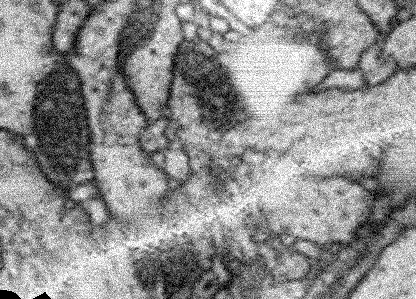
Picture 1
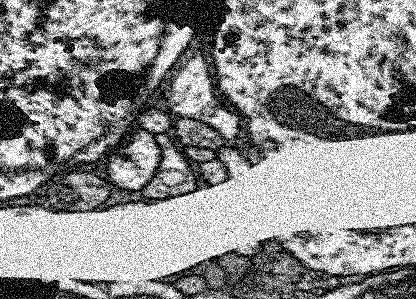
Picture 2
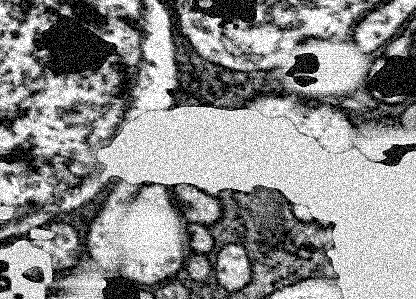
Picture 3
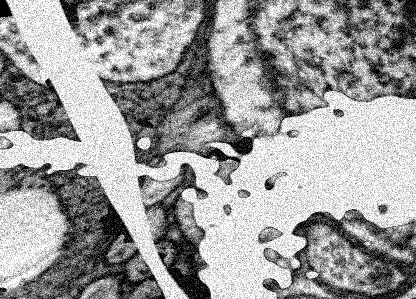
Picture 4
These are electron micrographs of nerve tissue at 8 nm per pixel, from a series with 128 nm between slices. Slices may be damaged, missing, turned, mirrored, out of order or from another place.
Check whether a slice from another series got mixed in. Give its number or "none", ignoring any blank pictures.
1

